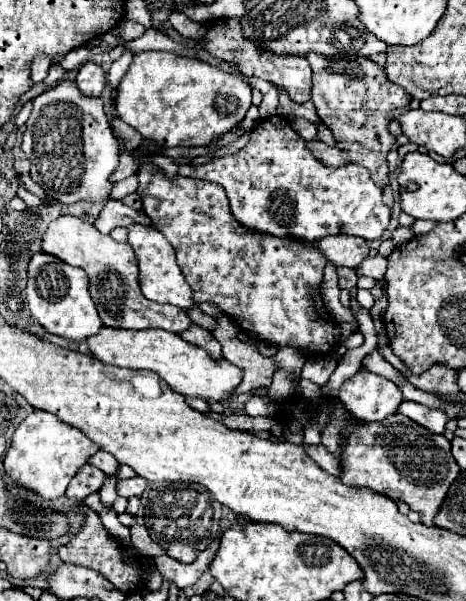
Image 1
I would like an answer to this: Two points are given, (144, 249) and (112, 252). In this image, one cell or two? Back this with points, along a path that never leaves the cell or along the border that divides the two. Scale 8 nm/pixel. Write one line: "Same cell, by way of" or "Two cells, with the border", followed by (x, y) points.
Two cells, with the border (128, 242), (133, 248), (138, 261), (138, 278), (141, 293), (149, 301), (176, 305), (183, 308)

